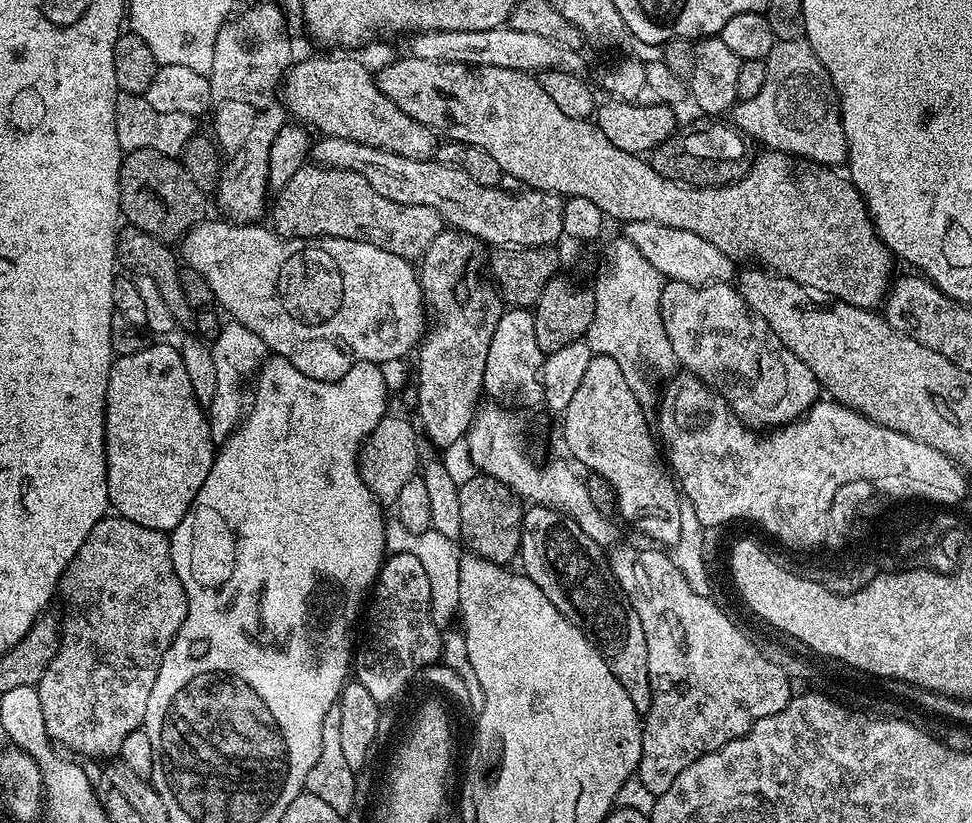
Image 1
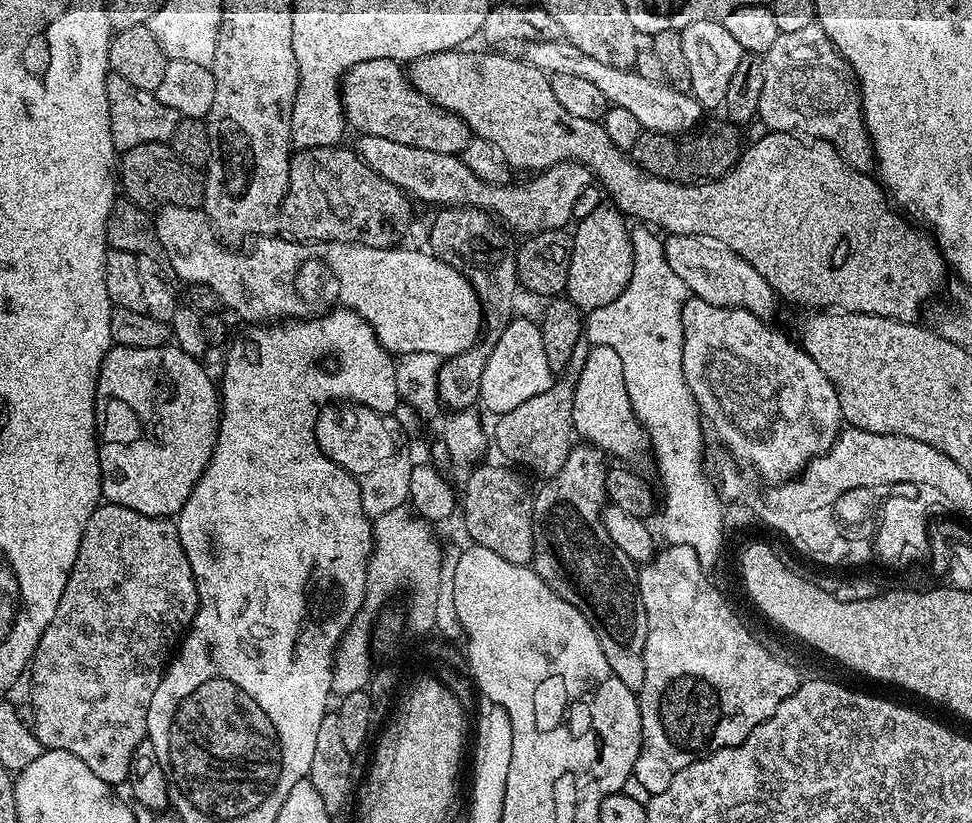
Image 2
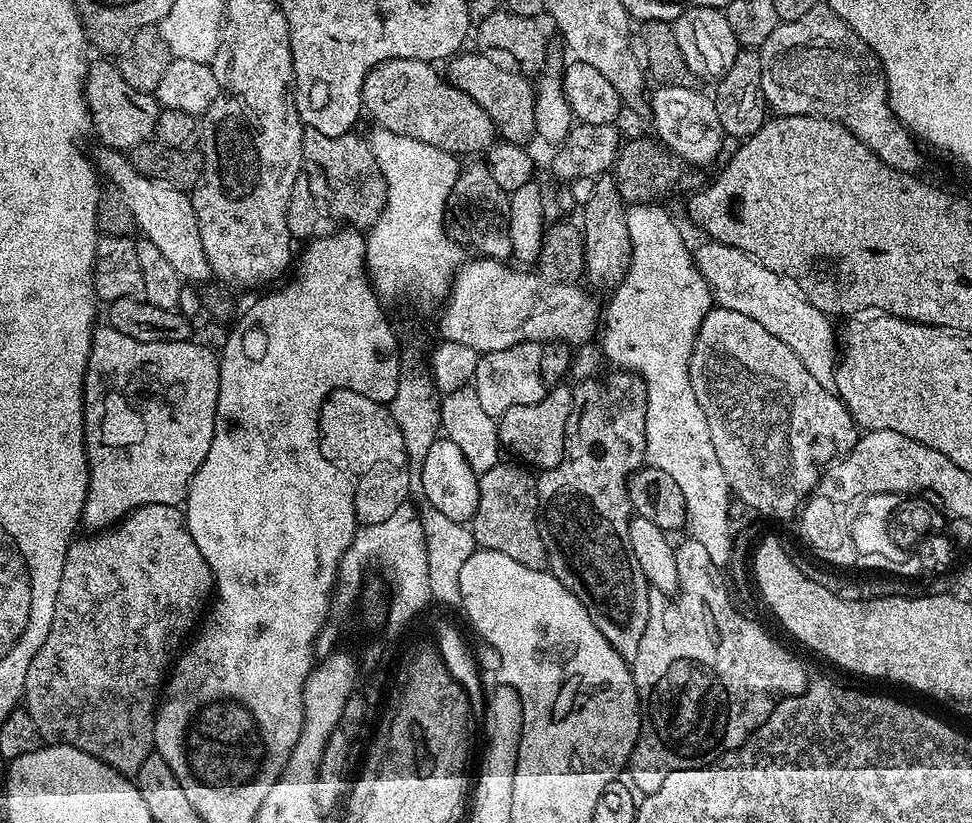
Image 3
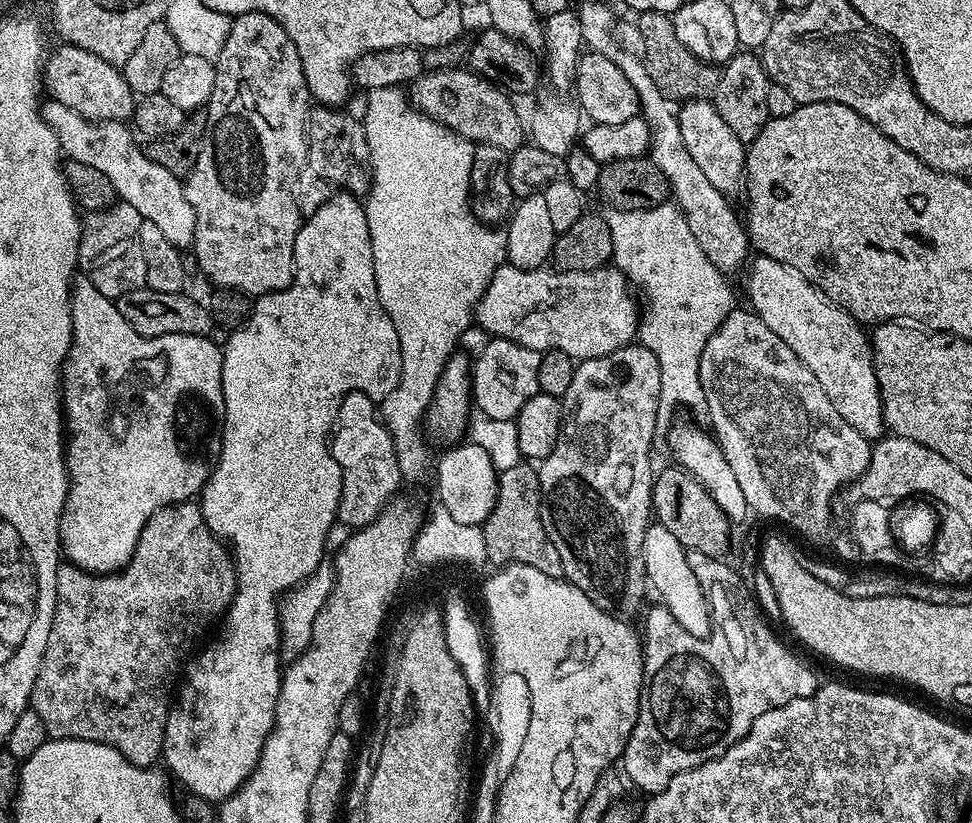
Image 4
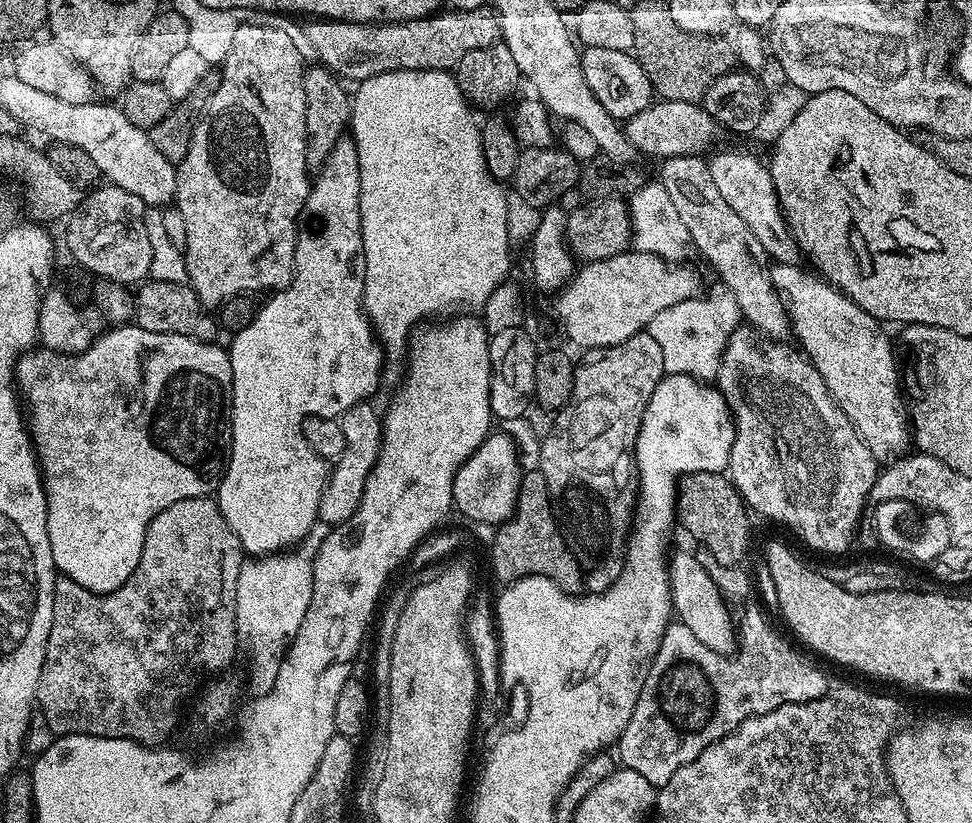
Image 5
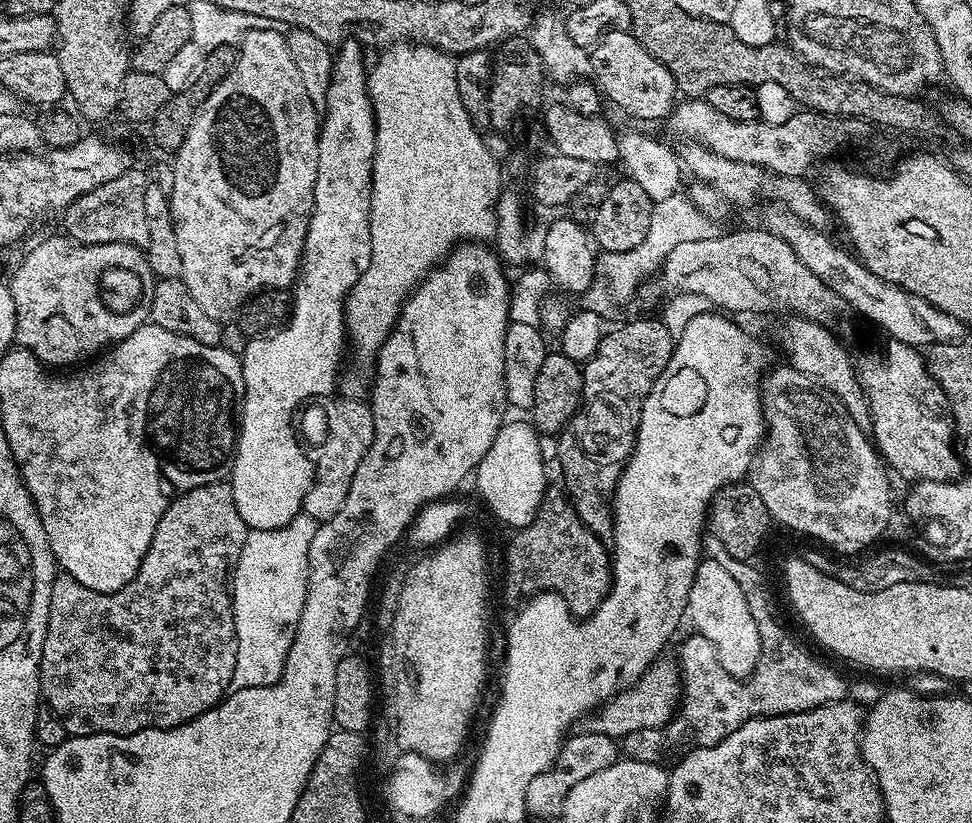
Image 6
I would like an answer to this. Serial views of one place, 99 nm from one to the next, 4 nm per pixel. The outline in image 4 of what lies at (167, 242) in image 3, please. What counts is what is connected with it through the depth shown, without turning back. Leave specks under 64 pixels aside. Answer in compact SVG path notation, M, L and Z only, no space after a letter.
M56 100L45 103L42 111L44 121L54 130L60 151L68 160L86 162L86 166L98 166L98 170L102 170L102 174L114 182L116 195L123 203L134 206L142 219L154 222L154 226L162 230L163 236L170 238L174 247L191 249L196 219L184 193L181 177L170 174L166 166L158 166L158 162L154 162L141 145L139 148L136 145L137 137L127 123L119 120L87 120L70 110L70 106Z

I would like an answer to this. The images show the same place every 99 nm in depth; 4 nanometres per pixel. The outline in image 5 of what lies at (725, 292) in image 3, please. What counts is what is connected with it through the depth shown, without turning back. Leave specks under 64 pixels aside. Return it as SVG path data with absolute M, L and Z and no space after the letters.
M773 263L770 268L772 285L784 300L794 336L800 339L799 347L803 355L811 360L818 374L822 374L826 390L830 390L842 414L850 418L854 430L862 438L862 442L866 442L870 454L874 454L877 462L891 462L905 455L910 448L910 412L906 404L904 408L906 396L902 391L902 372L899 367L896 369L896 356L892 353L892 344L888 341L887 334L880 329L883 328L881 321L866 314L866 310L859 308L852 299L839 292L823 276L805 268L800 264L779 263Z

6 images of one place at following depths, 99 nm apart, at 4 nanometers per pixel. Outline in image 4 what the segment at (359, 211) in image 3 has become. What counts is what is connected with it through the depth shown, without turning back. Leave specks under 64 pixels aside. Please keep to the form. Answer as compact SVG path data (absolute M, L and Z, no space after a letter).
M316 106L308 113L306 139L308 149L304 168L296 179L296 204L301 213L318 210L330 197L341 190L353 194L367 193L372 187L372 163L366 142L364 125L348 112L332 106Z

